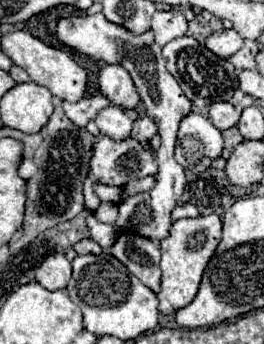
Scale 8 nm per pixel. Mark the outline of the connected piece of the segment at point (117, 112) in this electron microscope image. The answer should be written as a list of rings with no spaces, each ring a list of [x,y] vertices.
[[[116,105],[102,109],[96,117],[96,125],[100,133],[110,139],[126,139],[132,131],[132,119]]]

